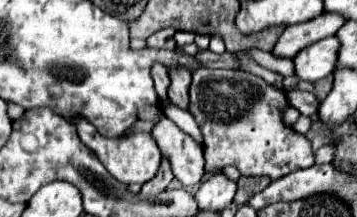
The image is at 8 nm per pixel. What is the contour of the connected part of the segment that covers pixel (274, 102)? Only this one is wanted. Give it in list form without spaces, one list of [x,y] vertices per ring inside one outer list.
[[[194,71],[190,85],[190,113],[204,133],[206,173],[234,165],[242,175],[266,175],[278,179],[294,169],[314,165],[310,141],[282,123],[282,111],[286,107],[282,89],[268,85],[262,77],[248,71]]]

